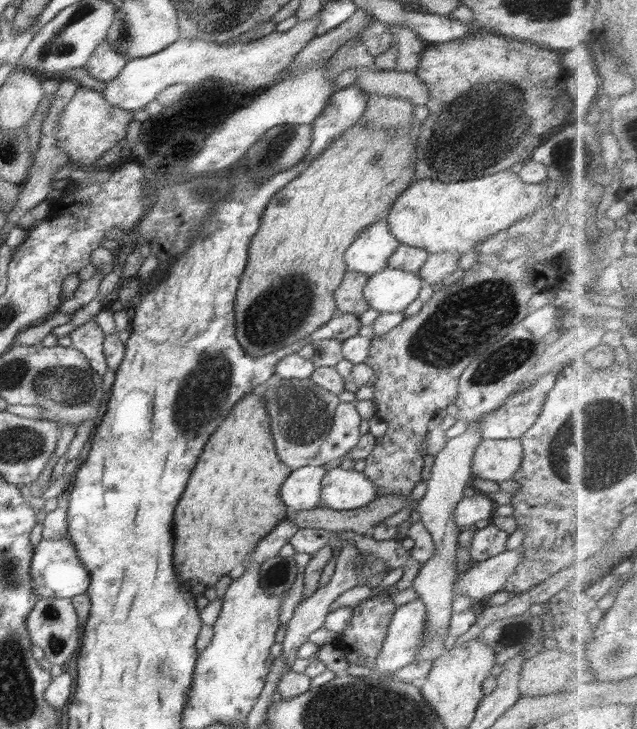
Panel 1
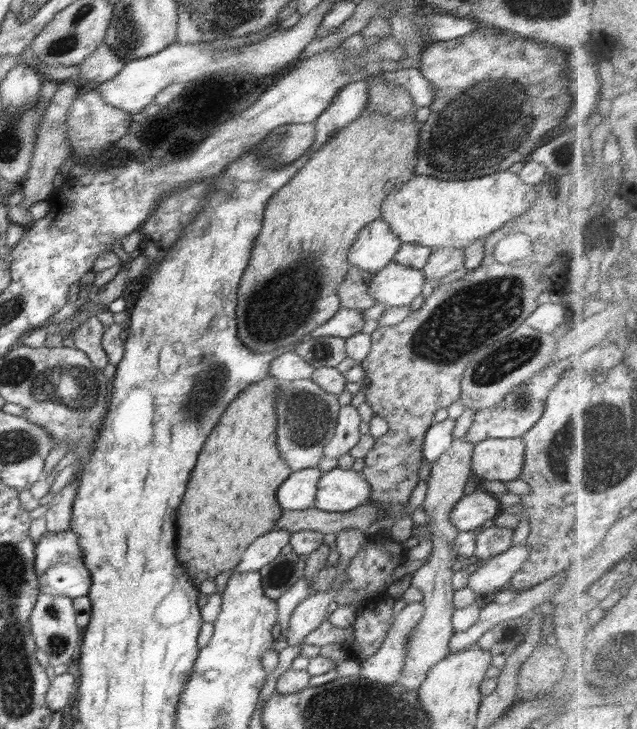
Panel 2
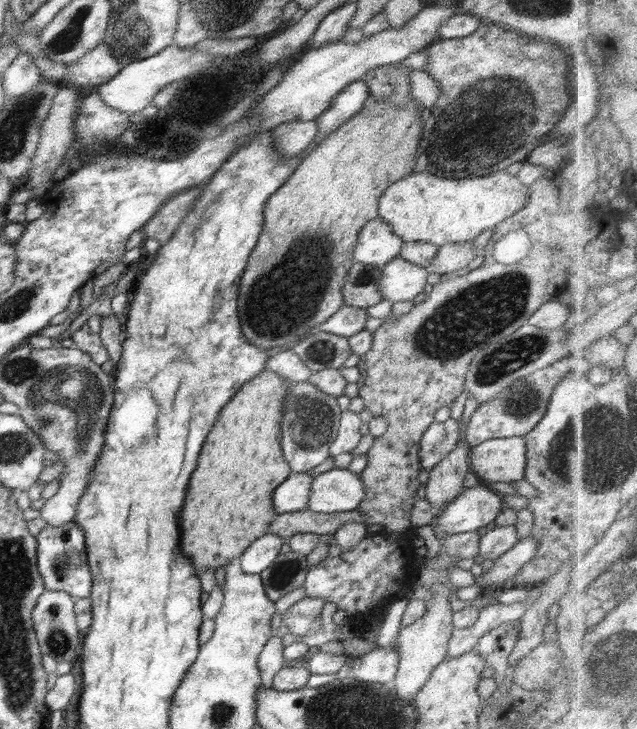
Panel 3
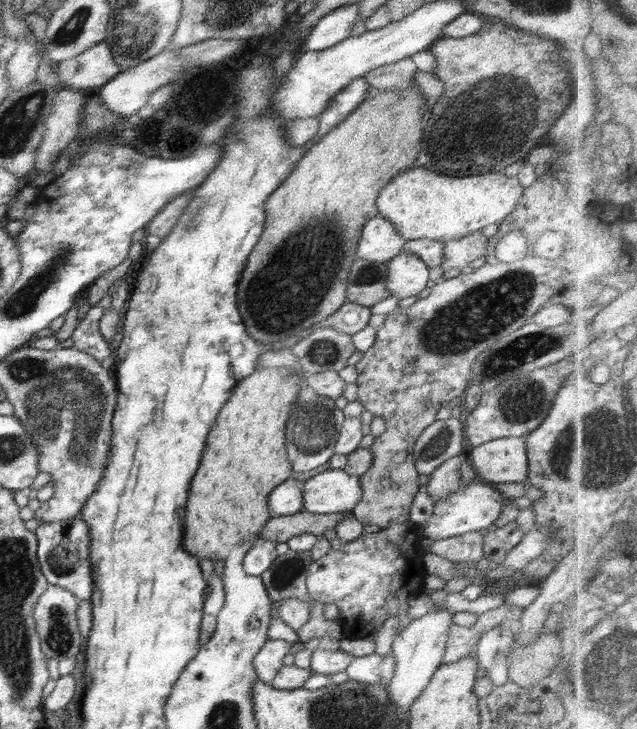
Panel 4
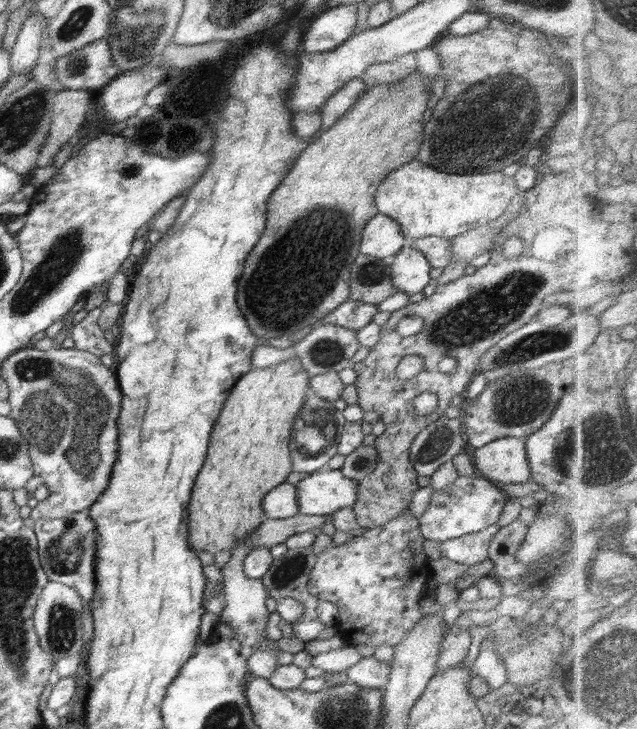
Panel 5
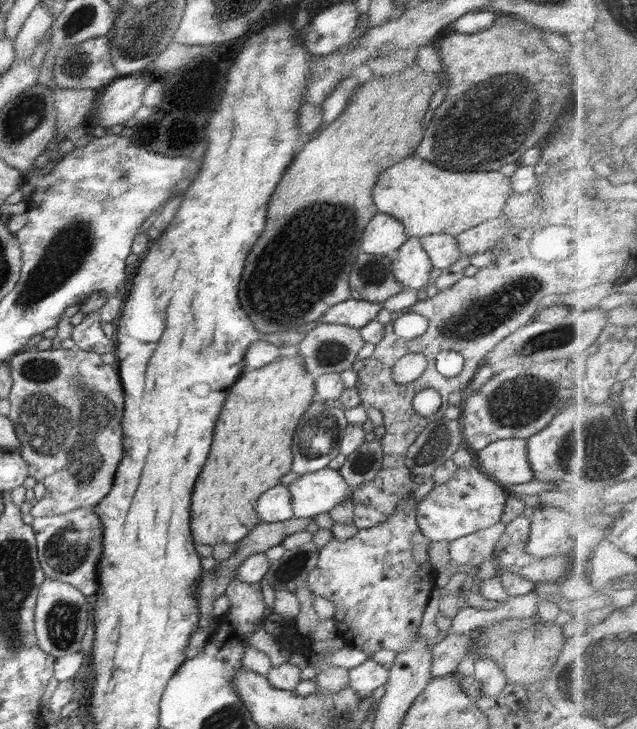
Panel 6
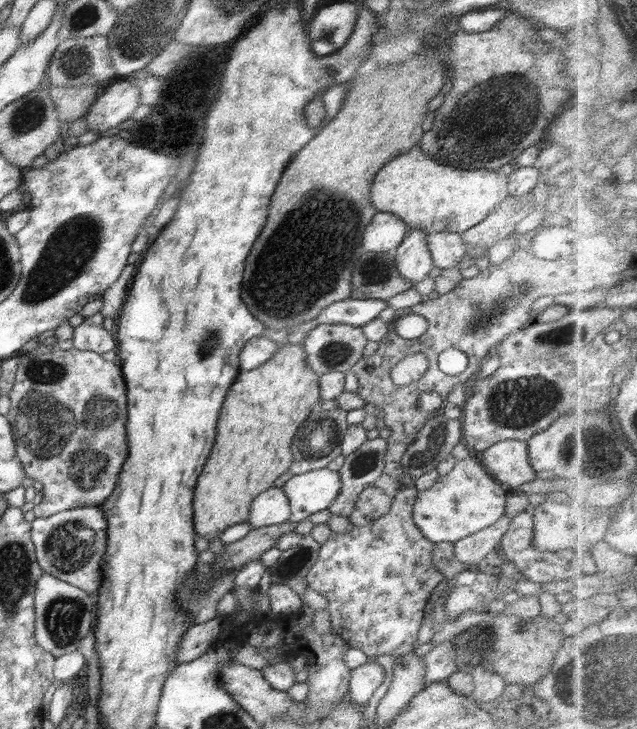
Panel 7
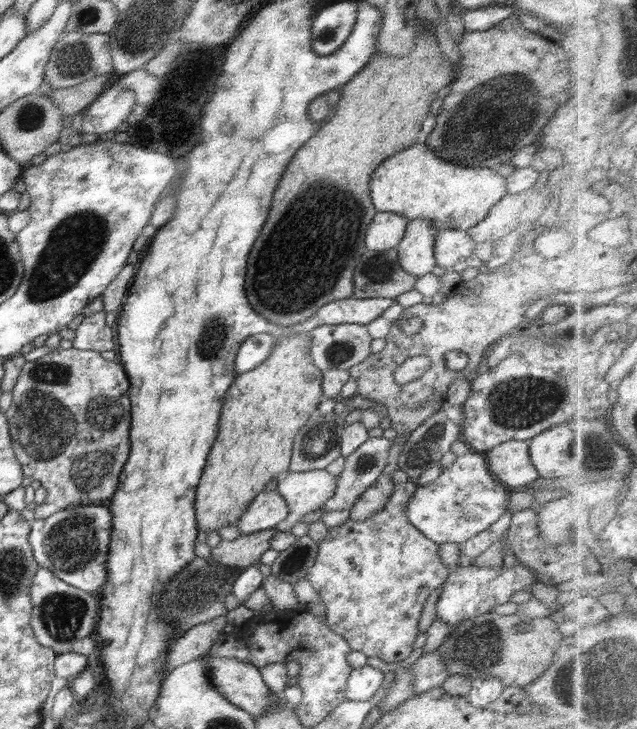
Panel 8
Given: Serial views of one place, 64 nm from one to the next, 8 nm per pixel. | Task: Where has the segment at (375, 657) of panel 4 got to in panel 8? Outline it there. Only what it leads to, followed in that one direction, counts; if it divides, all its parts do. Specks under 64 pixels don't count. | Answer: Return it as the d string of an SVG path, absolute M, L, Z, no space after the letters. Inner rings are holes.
M370 665L354 669L347 680L345 699L352 702L370 700L382 686L384 676L384 673Z

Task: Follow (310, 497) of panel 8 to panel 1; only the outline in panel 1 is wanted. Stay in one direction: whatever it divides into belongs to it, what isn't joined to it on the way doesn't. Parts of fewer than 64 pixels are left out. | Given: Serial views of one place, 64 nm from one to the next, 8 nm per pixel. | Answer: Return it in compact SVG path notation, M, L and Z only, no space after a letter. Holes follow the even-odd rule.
M335 467L322 479L321 502L333 510L354 510L365 507L378 496L378 490L363 472Z

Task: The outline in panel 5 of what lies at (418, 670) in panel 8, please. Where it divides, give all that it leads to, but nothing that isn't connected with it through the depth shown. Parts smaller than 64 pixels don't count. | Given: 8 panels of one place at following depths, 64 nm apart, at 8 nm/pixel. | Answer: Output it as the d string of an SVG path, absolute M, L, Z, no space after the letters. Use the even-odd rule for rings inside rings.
M449 628L444 640L440 643L440 657L436 663L437 672L446 671L447 668L460 664L468 653L467 646L471 639L472 636L468 630Z

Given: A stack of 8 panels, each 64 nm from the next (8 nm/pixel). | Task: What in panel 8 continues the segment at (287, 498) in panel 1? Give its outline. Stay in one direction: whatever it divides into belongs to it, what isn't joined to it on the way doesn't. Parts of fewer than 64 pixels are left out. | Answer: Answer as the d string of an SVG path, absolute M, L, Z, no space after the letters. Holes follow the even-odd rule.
M264 490L248 505L234 527L242 535L271 530L288 521L291 515L286 500L276 490Z

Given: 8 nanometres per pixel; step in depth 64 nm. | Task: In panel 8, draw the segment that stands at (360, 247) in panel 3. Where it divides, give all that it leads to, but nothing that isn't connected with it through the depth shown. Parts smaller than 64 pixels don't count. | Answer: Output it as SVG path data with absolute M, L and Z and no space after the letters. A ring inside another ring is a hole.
M377 212L366 232L366 250L394 249L404 237L407 226L406 217L393 212Z

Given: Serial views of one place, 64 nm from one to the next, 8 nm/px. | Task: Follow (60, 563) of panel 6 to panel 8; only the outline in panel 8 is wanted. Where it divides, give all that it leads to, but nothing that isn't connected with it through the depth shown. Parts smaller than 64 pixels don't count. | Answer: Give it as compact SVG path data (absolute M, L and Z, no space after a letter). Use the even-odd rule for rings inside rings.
M101 504L74 505L45 520L35 520L31 523L29 542L36 562L66 584L96 594L106 582L112 520L108 506Z

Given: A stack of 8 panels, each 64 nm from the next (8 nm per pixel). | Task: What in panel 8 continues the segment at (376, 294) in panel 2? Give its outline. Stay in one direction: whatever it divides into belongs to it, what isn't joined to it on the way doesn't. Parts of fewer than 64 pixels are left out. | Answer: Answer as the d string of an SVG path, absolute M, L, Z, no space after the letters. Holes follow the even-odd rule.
M424 219L409 220L406 232L398 243L398 263L411 275L421 277L436 266L434 238L440 230Z

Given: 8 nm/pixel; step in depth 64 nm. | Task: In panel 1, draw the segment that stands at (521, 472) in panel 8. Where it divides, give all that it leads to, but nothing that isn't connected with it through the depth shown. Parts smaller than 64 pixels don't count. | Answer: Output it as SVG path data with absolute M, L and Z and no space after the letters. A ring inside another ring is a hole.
M519 439L481 440L476 448L471 471L475 477L494 482L512 480L523 460L523 445Z

